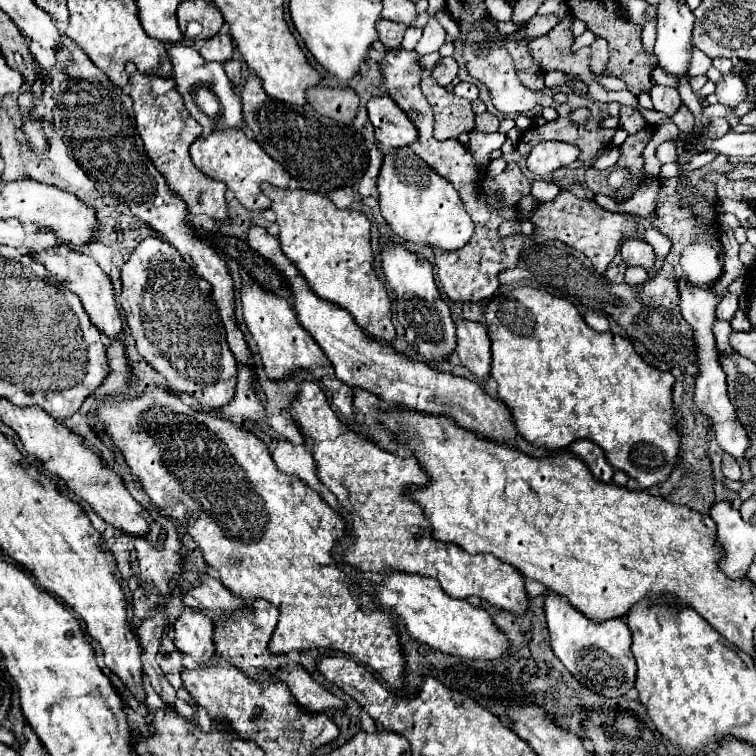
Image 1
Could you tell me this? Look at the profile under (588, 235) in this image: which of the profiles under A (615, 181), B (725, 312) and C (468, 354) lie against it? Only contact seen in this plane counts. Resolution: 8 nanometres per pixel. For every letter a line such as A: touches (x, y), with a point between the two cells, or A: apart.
A: apart
B: apart
C: apart

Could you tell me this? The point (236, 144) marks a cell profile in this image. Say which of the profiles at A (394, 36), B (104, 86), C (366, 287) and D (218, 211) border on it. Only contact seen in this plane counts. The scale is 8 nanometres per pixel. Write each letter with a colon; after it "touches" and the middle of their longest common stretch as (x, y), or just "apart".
A: apart
B: apart
C: touches (271, 185)
D: touches (199, 169)

